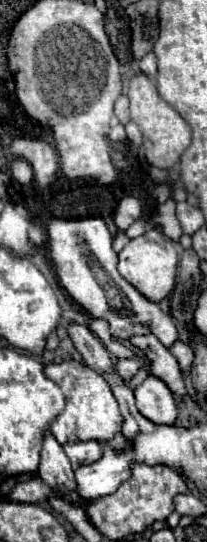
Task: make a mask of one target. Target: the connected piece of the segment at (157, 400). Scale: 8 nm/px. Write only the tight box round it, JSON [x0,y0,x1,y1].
[136,376,178,424]

